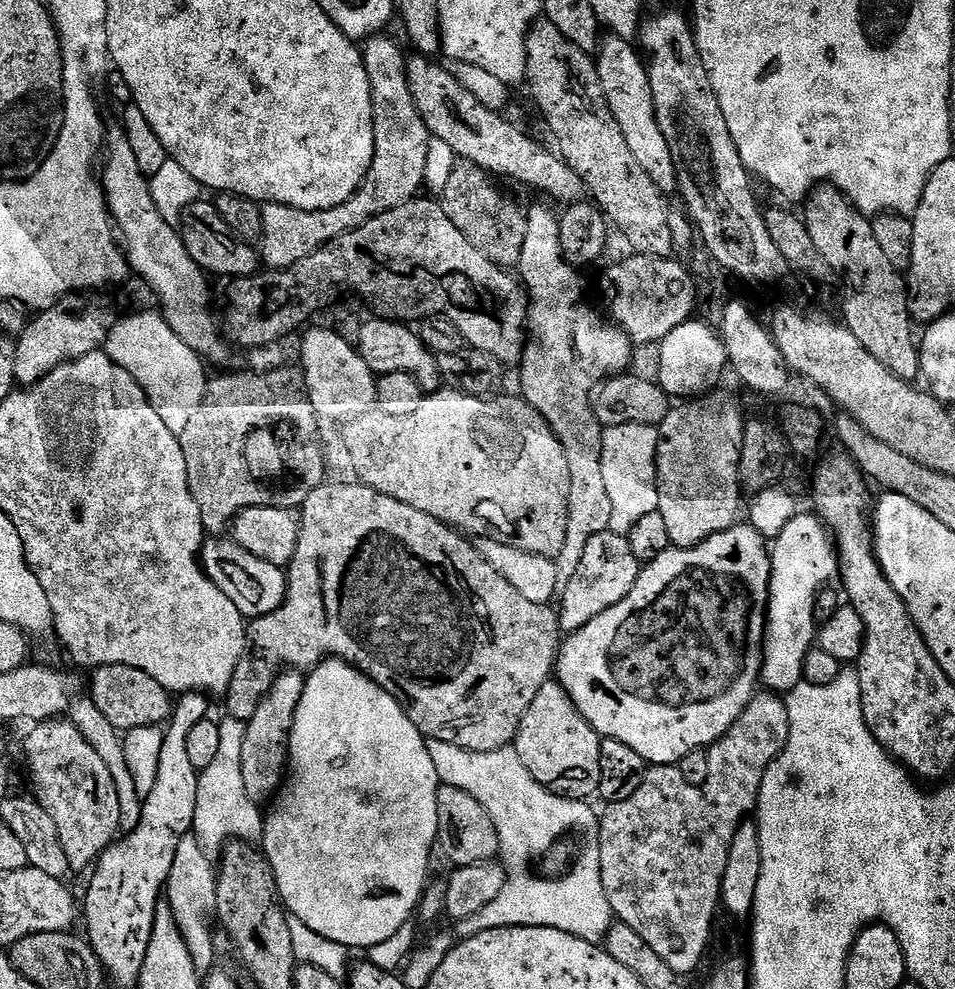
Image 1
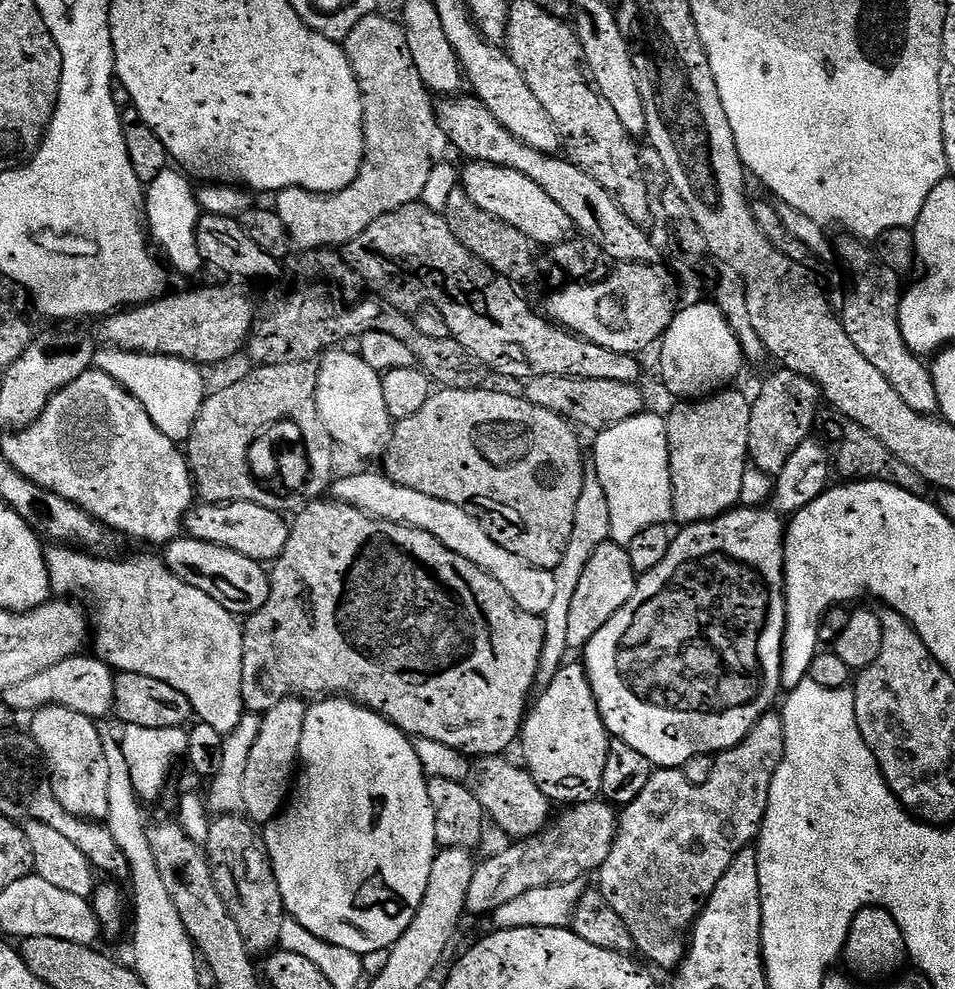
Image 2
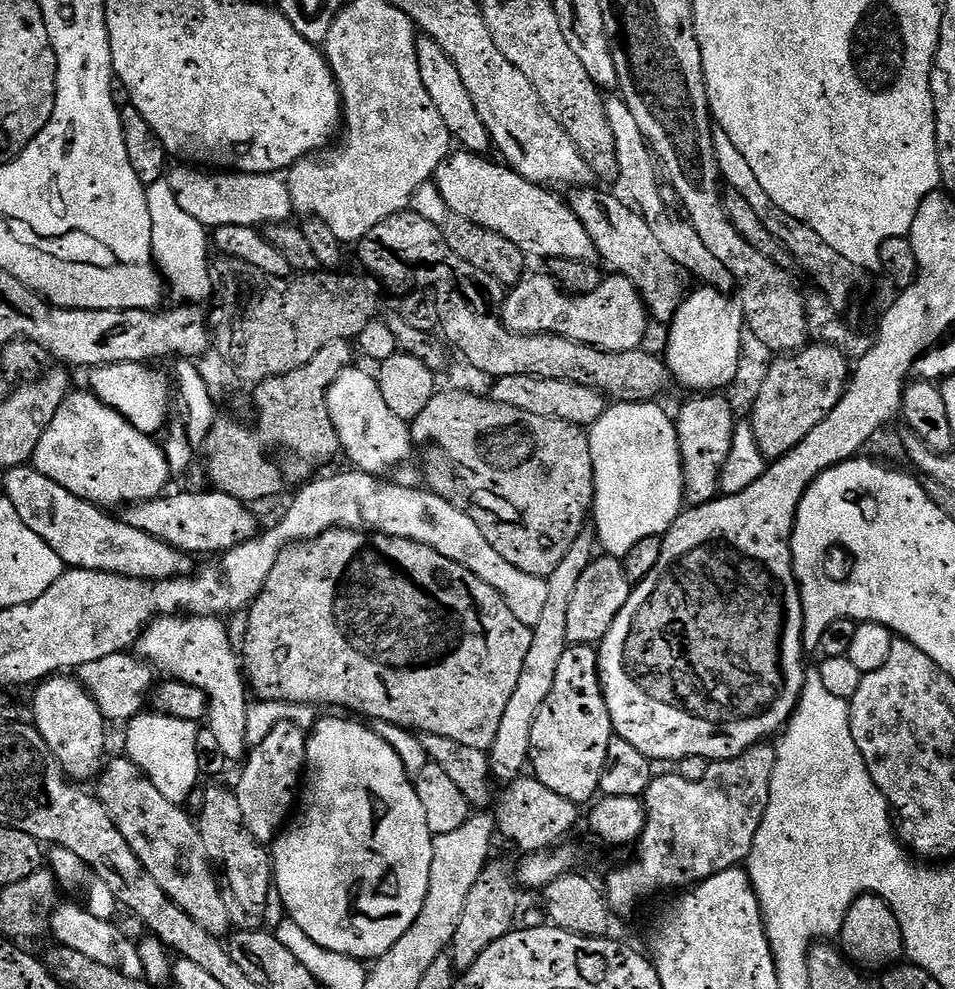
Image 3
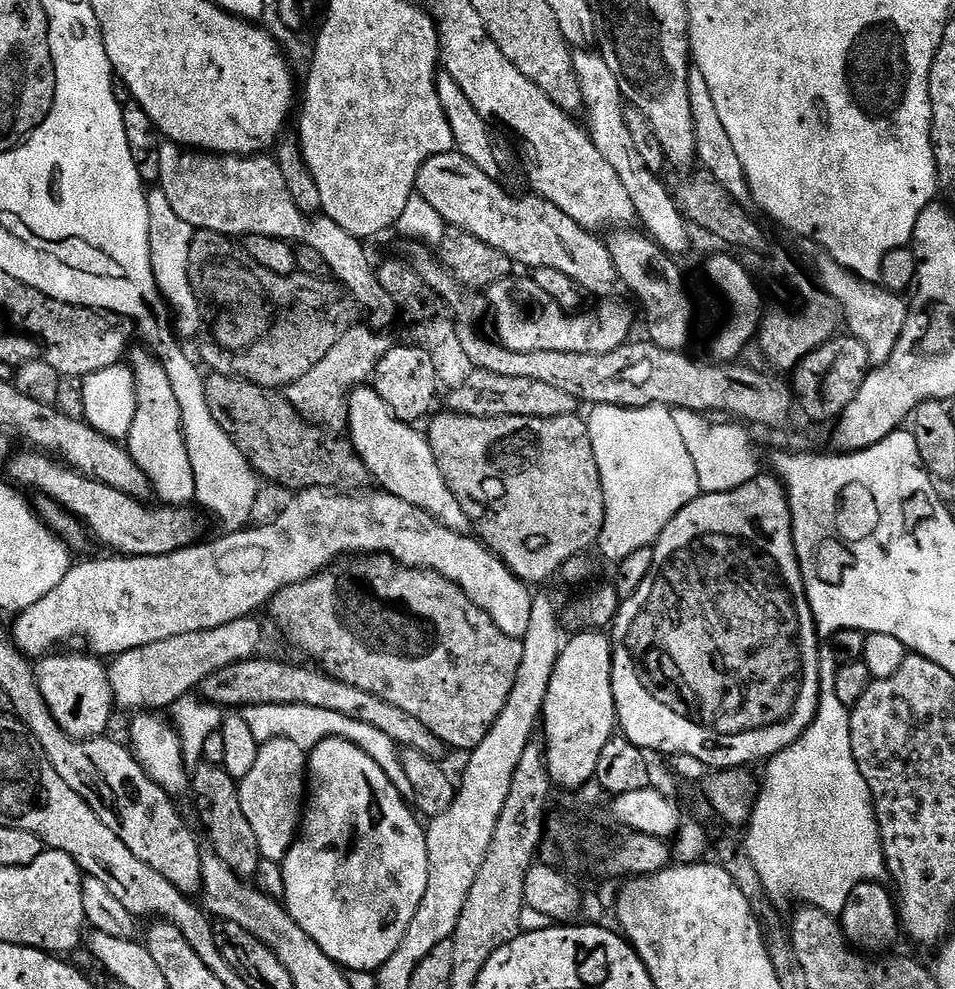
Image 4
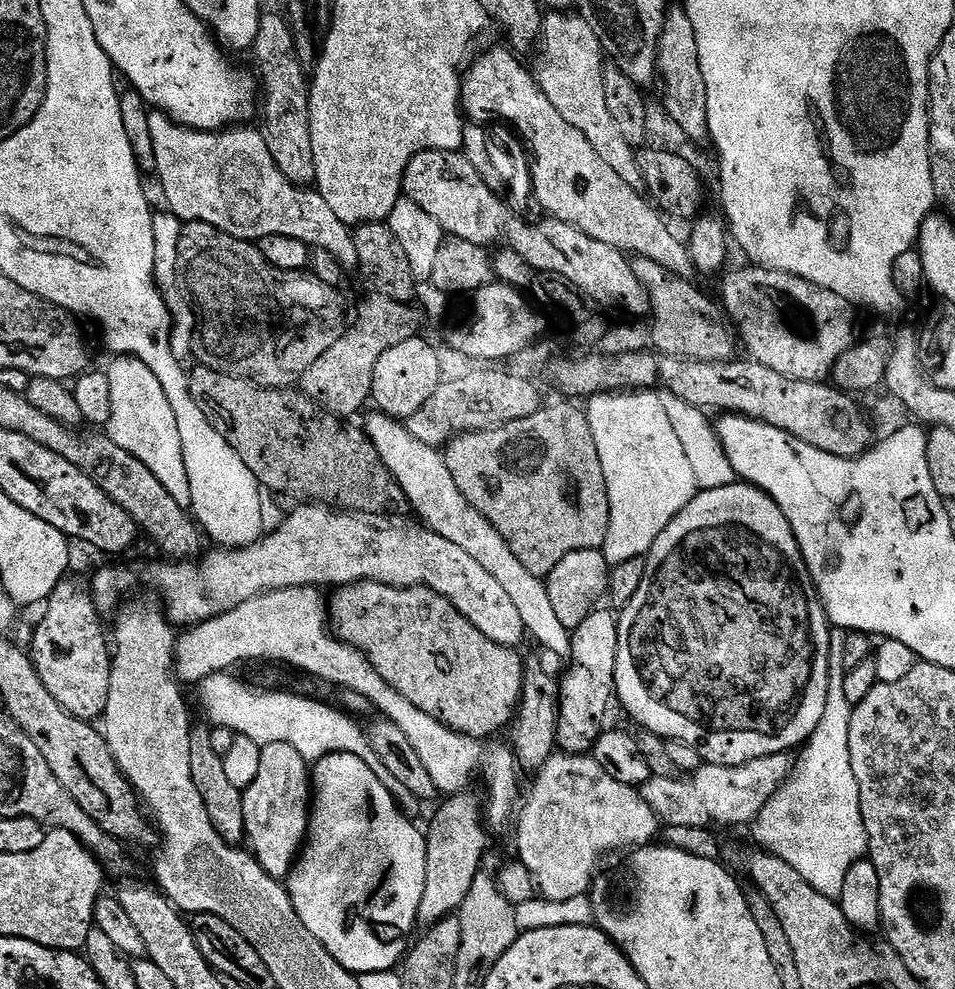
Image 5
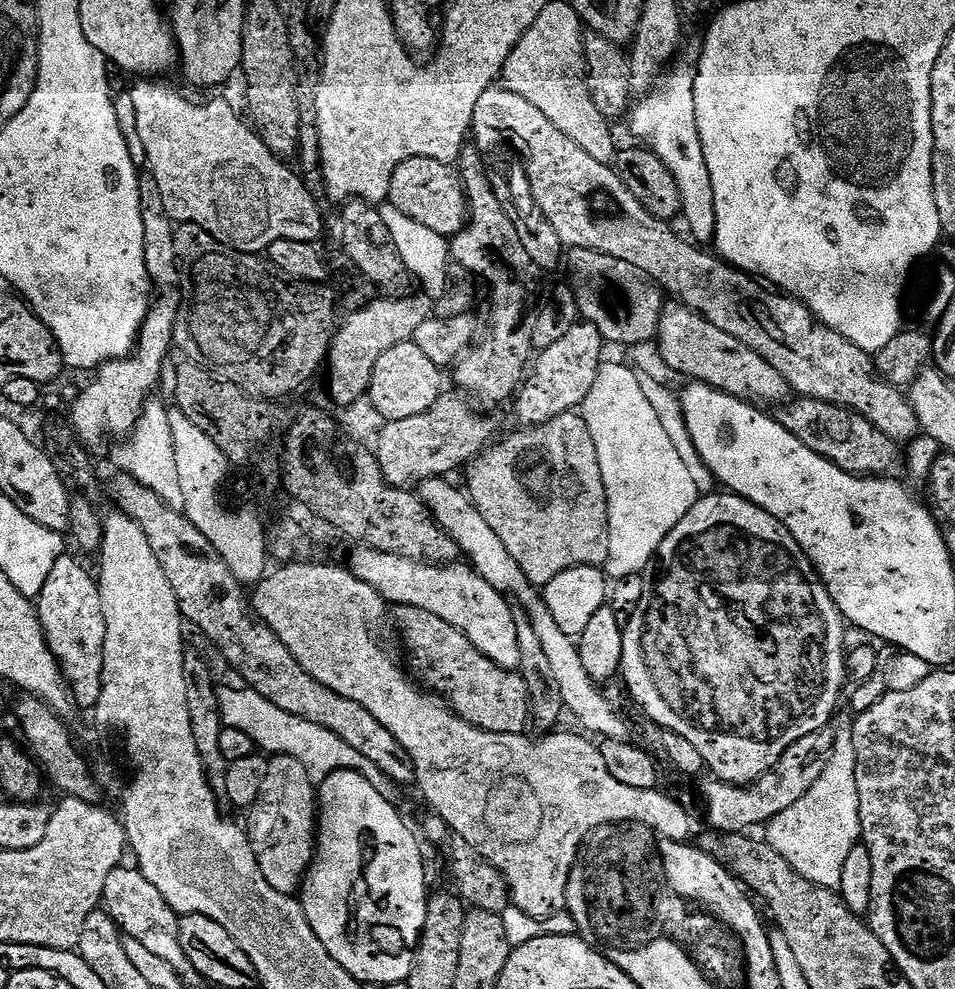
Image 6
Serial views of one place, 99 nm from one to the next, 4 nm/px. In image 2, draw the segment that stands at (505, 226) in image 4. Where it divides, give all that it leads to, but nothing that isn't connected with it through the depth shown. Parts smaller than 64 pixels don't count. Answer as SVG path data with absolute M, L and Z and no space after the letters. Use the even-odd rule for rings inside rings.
M468 162L465 165L464 172L462 168L462 187L470 202L474 202L474 206L478 206L486 214L506 222L514 230L526 234L533 245L561 244L573 235L574 229L566 210L562 210L562 206L558 206L558 202L554 202L554 198L550 198L550 194L546 194L546 190L542 190L538 182L530 182L526 174L518 174L518 170L510 170L497 164Z

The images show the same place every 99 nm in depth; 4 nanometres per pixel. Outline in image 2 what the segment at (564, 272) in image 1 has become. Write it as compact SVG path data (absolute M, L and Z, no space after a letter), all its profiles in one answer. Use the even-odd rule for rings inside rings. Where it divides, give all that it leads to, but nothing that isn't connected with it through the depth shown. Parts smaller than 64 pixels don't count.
M595 471L584 473L584 485L574 509L574 530L570 530L570 542L566 542L566 550L562 554L562 562L554 570L554 598L549 608L544 611L544 645L542 658L536 675L537 685L549 684L558 674L558 670L566 663L566 654L570 649L566 642L566 633L570 623L570 602L574 602L574 590L578 590L578 582L582 579L582 570L586 570L586 562L594 555L598 546L609 543L610 540L610 508L606 502L606 494L602 490L600 479Z

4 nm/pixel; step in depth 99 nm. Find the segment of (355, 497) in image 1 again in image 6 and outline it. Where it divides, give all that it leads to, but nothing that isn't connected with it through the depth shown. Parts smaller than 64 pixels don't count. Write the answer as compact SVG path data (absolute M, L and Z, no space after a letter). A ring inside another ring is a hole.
M399 605L394 612L394 620L404 635L408 647L411 671L420 675L419 683L437 696L443 696L453 712L457 712L466 723L494 734L527 733L530 728L532 711L526 682L519 671L509 670L496 664L462 630L450 626L432 614L430 610L420 610L414 606Z

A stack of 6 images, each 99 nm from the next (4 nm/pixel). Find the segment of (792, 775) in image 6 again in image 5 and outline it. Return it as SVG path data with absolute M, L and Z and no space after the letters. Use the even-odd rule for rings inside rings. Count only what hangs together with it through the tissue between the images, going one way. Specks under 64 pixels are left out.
M779 752L738 768L704 764L695 774L676 778L680 780L656 774L643 785L642 795L656 819L665 825L708 828L721 824L724 828L736 828L739 824L748 826L755 822L774 794L787 784L793 771L793 757L787 752Z

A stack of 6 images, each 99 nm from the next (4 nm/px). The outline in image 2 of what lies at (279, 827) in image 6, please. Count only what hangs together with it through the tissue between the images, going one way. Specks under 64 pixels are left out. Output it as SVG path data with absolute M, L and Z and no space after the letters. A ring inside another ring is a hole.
M287 696L260 716L258 738L246 758L246 774L242 774L242 802L247 819L263 826L279 816L290 796L298 772L302 726L306 726L309 705L299 696Z

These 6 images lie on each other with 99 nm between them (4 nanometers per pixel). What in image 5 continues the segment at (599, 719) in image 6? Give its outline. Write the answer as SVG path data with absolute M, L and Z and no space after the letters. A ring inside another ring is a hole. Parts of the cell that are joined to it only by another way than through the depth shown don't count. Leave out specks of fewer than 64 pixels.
M373 411L373 416L366 423L366 431L374 450L378 450L378 458L390 470L390 474L402 486L402 494L406 494L409 509L421 516L423 527L430 529L434 534L446 538L446 542L454 542L461 550L466 550L506 594L510 594L510 602L514 602L518 614L522 617L525 633L532 636L548 652L553 652L556 656L564 658L572 655L572 632L566 626L558 622L557 615L554 614L550 596L547 593L546 583L541 577L530 574L518 558L514 558L514 550L494 530L491 522L454 486L454 478L450 478L450 470L446 466L443 455L437 449L427 448L418 438L414 438L408 432L407 427L401 421L392 416L386 416L383 412Z

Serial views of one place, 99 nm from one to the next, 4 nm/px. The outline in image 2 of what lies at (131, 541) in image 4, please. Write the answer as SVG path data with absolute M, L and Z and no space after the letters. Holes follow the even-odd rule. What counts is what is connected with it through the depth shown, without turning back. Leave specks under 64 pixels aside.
M230 502L229 504L197 503L184 518L187 535L214 546L226 546L261 562L275 562L288 541L289 521L281 513L254 502Z

